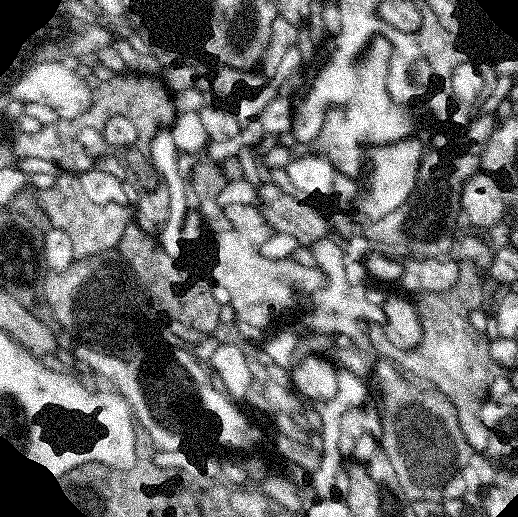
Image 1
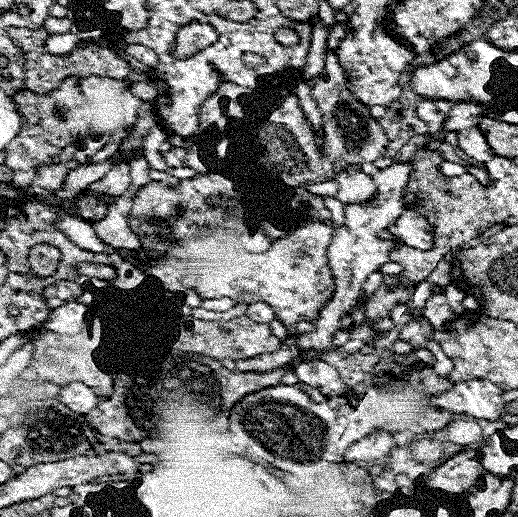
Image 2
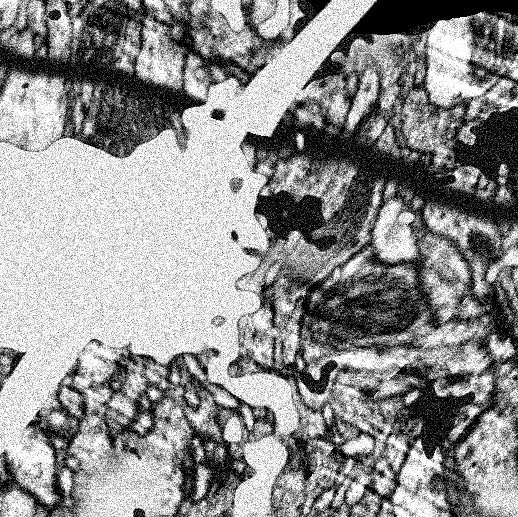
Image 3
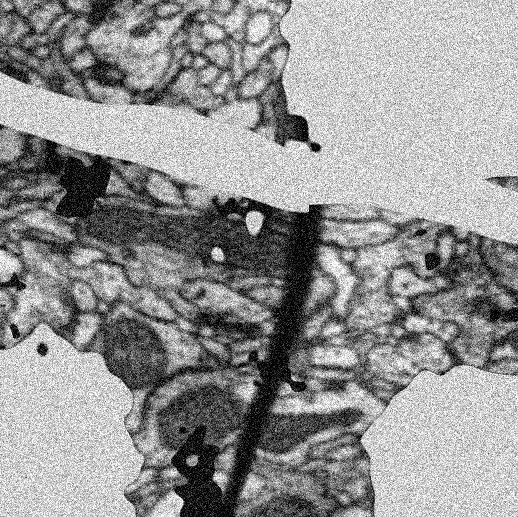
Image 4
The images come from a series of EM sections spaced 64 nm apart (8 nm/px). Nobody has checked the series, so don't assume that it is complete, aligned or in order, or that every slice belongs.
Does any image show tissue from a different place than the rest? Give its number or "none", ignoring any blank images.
none

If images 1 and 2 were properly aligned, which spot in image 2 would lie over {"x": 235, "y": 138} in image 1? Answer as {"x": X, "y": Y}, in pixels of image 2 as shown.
{"x": 133, "y": 181}

